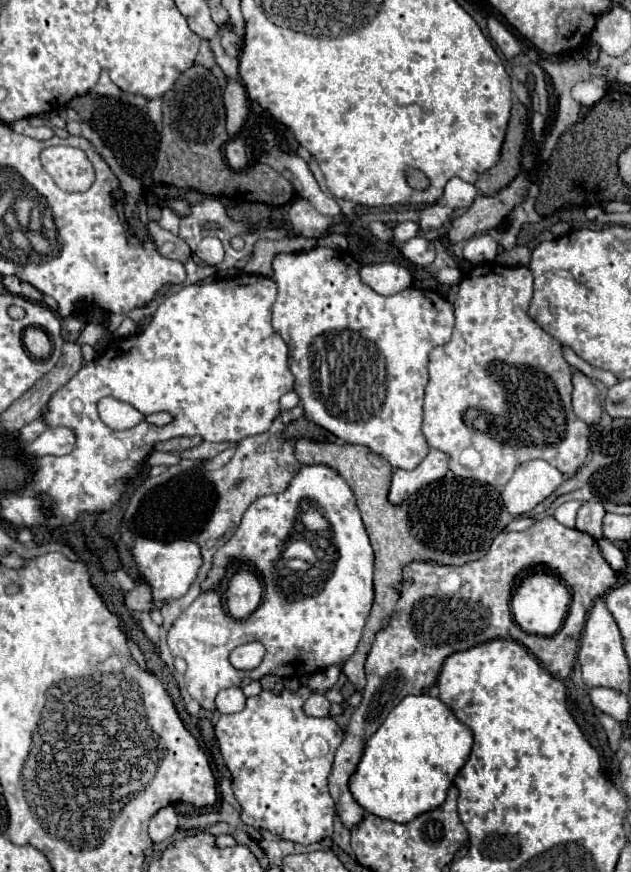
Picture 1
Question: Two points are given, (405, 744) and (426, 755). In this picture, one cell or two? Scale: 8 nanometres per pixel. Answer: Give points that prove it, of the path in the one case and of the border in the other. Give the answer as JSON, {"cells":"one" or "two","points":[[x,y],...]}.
{"cells":"one","points":[[415,751]]}

